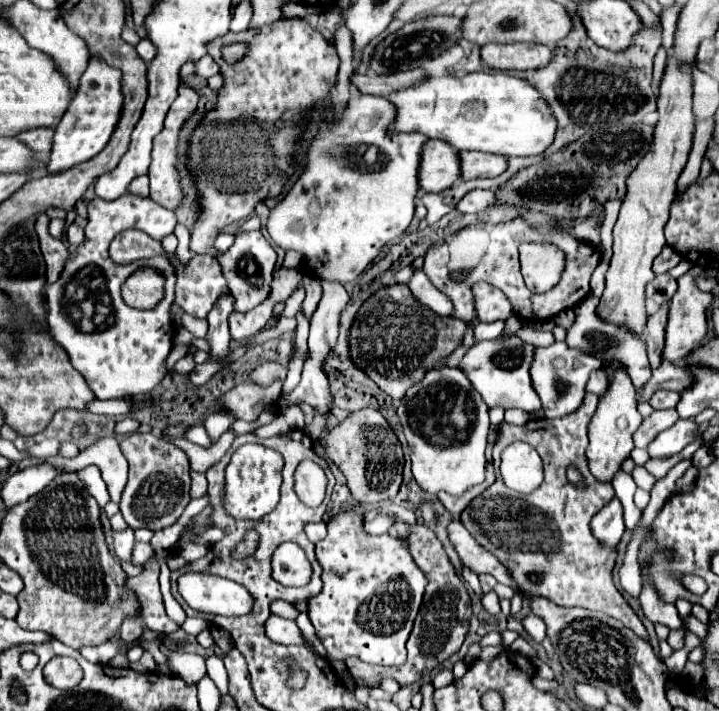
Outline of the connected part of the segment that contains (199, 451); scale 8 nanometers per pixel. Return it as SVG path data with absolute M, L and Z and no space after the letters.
M229 429L209 449L203 449L203 447L195 445L195 443L191 443L187 439L173 439L171 443L185 451L185 455L187 455L187 459L191 463L191 471L205 473L213 463L217 463L225 455L225 451L231 447L233 439L235 439L235 433Z

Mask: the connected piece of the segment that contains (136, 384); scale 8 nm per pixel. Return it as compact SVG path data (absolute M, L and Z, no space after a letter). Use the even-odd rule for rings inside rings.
M125 193L115 201L105 199L93 199L87 207L87 225L85 225L85 239L81 245L69 247L69 259L65 263L65 269L61 271L59 279L45 287L47 295L47 323L51 327L51 333L55 341L67 351L71 365L85 377L87 385L95 393L97 399L119 399L119 397L131 397L131 395L145 395L155 389L155 385L165 377L165 357L171 351L175 327L169 319L169 309L175 299L175 275L173 265L167 257L155 257L153 261L135 261L129 265L117 265L111 261L107 249L119 233L127 229L139 229L145 231L153 239L160 241L175 231L177 219L173 211L163 209L149 197L139 197ZM141 265L163 265L163 277L171 279L171 287L165 289L165 295L161 303L151 311L131 309L123 297L121 297L121 283L131 277Z

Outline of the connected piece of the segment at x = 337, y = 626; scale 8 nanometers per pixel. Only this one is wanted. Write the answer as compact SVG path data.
M343 509L327 521L327 537L315 545L315 553L323 567L323 589L319 595L309 597L307 615L317 631L319 641L327 651L325 657L329 661L345 661L347 657L359 657L365 663L377 665L405 663L405 643L423 603L423 593L429 585L427 577L407 551L407 545L389 535L369 535L363 527L363 513L355 509Z

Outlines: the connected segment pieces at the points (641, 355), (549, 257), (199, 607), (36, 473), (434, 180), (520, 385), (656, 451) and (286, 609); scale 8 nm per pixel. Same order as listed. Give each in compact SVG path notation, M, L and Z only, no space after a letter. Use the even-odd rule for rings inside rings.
M589 293L583 301L579 301L573 311L575 311L575 323L571 325L571 329L567 331L567 343L571 343L571 347L577 347L585 353L597 353L597 357L603 361L603 365L615 365L615 367L625 367L635 389L643 387L643 383L647 383L647 379L651 377L651 367L649 367L649 359L647 359L647 343L641 335L629 331L627 327L619 327L615 323L609 323L605 319L601 319L597 315L597 305L599 299Z
M523 243L519 259L525 285L533 293L553 289L565 271L565 253L553 243Z
M185 573L178 579L178 586L180 594L187 597L187 605L201 613L241 617L253 609L255 599L239 583L217 575Z
M47 461L13 473L3 483L3 489L1 489L1 499L5 501L5 507L9 509L15 503L27 501L31 495L39 493L43 487L47 487L61 473L63 473L61 469L51 467L51 463L47 463Z
M427 141L419 163L419 191L439 193L459 179L459 155L443 141Z
M509 337L505 341L479 341L475 343L465 357L459 363L459 369L463 369L463 373L467 375L467 379L471 381L471 385L481 393L483 401L489 407L503 407L503 409L511 409L511 407L519 407L527 413L533 413L537 409L541 409L541 401L539 395L533 389L531 383L531 363L535 357L535 345L525 343L517 337Z
M679 419L673 427L659 433L651 441L647 451L651 457L667 457L667 455L679 453L683 447L693 443L699 435L701 433L699 433L699 425L695 423L695 419Z
M275 601L275 615L279 615L279 617L283 617L283 619L291 619L291 621L295 621L297 619L297 615L299 615L299 611L293 607L293 605L289 605L289 603L279 603L279 601Z

